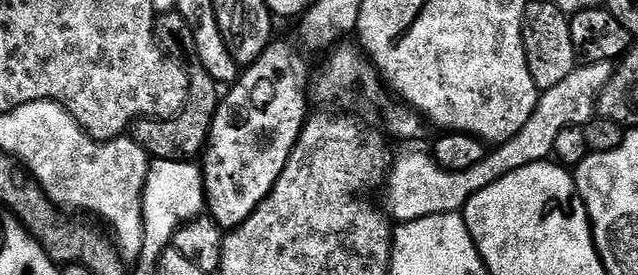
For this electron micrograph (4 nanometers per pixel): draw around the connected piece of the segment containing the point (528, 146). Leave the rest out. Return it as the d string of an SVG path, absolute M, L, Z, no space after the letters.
M608 60L585 62L567 74L559 86L544 89L537 97L531 118L527 118L527 126L523 126L523 130L519 130L519 134L515 134L515 138L506 144L496 145L486 151L483 162L479 162L479 166L471 166L471 170L443 170L432 155L425 153L424 156L421 152L409 152L398 160L396 157L383 184L384 207L388 215L394 221L406 224L419 218L431 218L435 214L461 212L465 203L479 194L479 190L487 190L491 182L499 182L499 178L528 164L542 163L552 153L559 130L584 126L594 119L597 100L613 76L613 70L614 65Z

